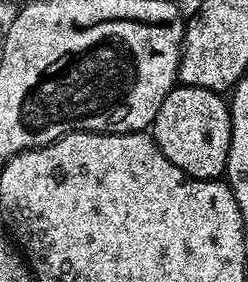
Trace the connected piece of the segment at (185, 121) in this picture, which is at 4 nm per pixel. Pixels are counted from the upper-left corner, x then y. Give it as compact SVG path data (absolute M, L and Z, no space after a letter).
M177 85L161 101L149 134L156 145L181 169L194 179L219 179L227 169L231 140L231 109L228 100L218 91Z

